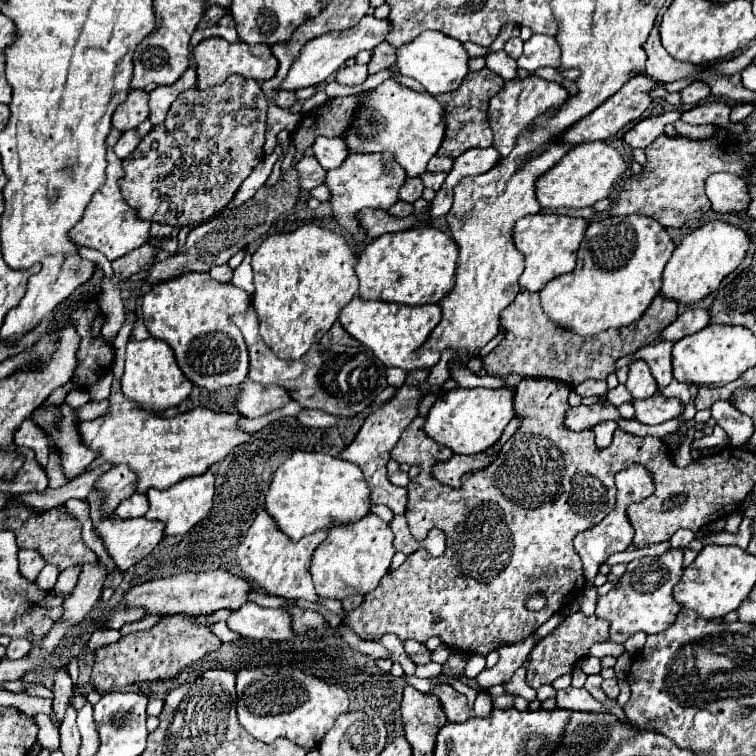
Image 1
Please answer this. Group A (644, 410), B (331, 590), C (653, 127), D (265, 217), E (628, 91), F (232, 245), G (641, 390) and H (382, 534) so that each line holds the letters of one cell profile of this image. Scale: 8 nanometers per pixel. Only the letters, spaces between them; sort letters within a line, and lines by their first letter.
A
B H
C
D F
E
G

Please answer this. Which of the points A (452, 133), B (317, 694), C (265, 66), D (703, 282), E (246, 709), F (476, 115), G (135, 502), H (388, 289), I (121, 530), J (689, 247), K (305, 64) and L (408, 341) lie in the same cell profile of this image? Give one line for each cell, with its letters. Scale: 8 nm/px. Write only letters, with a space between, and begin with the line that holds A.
A F
B E
C
D J
G
H
I
K
L

